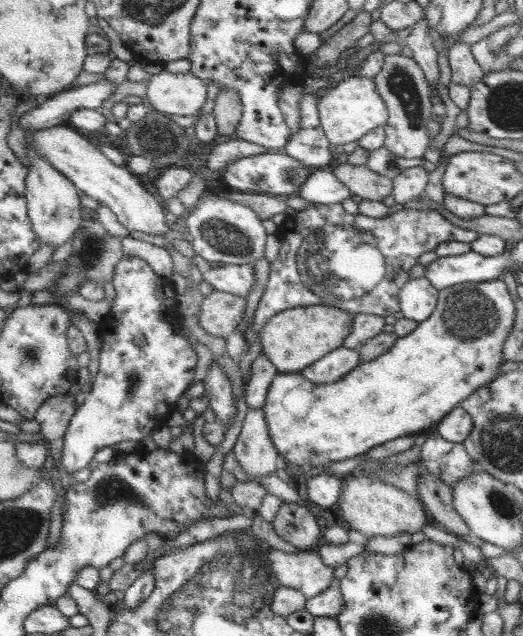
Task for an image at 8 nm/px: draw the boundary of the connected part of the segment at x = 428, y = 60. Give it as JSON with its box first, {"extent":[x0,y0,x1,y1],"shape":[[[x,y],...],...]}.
{"extent":[403,17,439,90],"shape":[[[424,17],[413,26],[413,32],[403,40],[403,46],[412,52],[412,59],[423,69],[425,79],[431,89],[437,90],[439,83],[438,54],[432,47],[432,38],[428,35],[427,21]]]}

